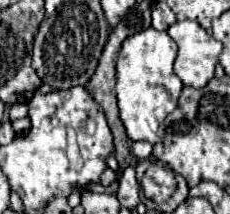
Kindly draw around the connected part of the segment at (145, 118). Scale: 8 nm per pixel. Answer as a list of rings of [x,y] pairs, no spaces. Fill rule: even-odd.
[[[153,26],[129,36],[123,42],[117,60],[117,100],[123,126],[131,140],[159,142],[157,128],[159,124],[175,110],[177,98],[181,94],[181,80],[173,72],[173,60],[177,46],[167,32],[159,32]]]

